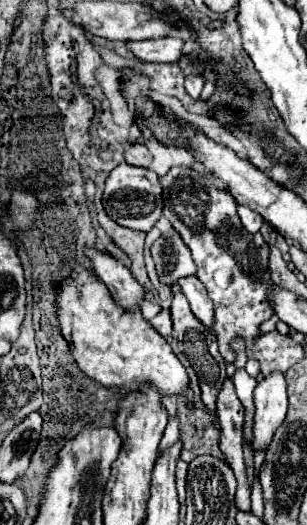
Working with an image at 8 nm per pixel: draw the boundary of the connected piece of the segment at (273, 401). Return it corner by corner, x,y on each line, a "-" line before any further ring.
272,373
270,377
262,379
254,389
254,437
252,437
252,449
258,453
266,453
270,447
270,441
274,437
274,431
278,425
282,425
286,411
288,411
288,399
286,399
286,381
282,373

